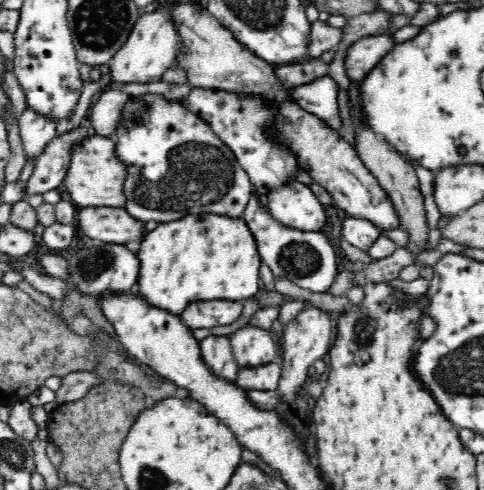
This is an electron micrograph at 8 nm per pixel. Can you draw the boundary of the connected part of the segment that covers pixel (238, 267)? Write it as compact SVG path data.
M202 215L200 219L198 217L184 217L180 221L170 221L170 223L162 223L158 225L154 231L150 231L144 239L140 241L140 247L135 254L138 258L138 277L136 277L135 295L138 296L139 303L144 305L144 308L150 308L158 310L158 312L164 312L172 317L182 317L186 313L186 307L190 303L198 303L198 301L212 301L212 299L226 299L226 301L240 301L240 299L246 299L246 297L252 297L256 291L258 291L258 283L260 278L258 276L258 269L262 261L258 251L256 249L256 243L252 239L252 235L246 223L244 221L230 221L228 217L218 217L214 215Z

